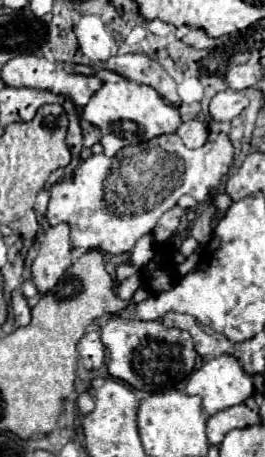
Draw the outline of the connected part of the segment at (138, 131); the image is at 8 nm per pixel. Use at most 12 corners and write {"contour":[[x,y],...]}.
{"contour":[[107,78],[81,116],[103,154],[173,134],[179,110],[155,88]]}

